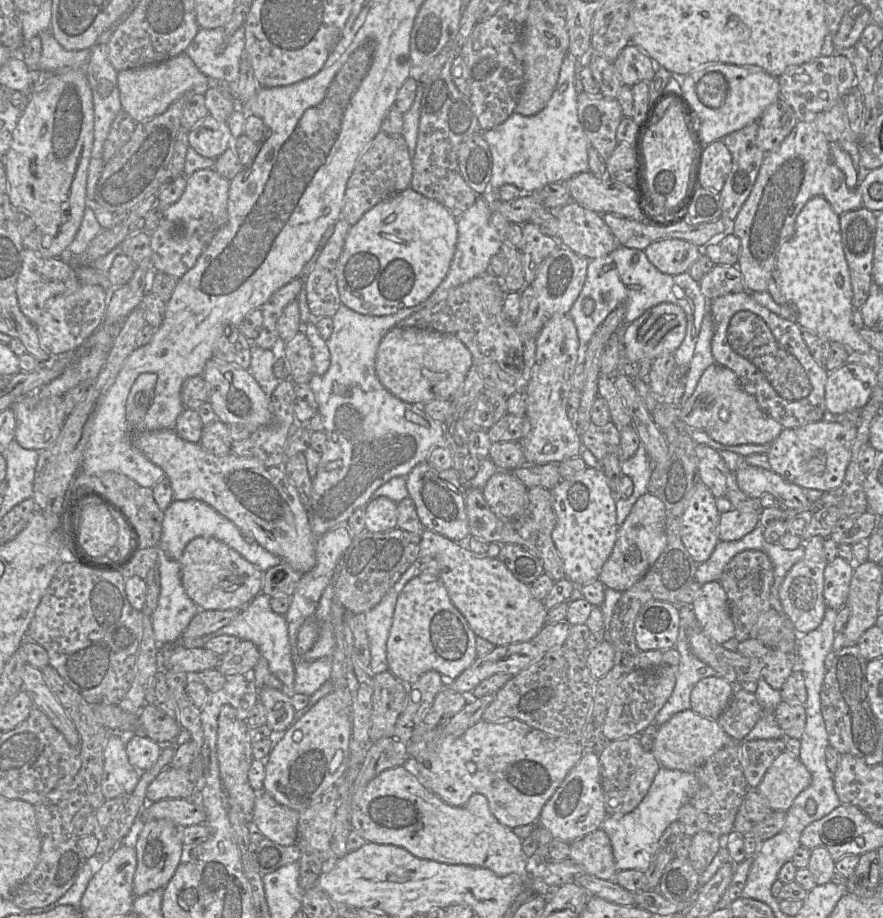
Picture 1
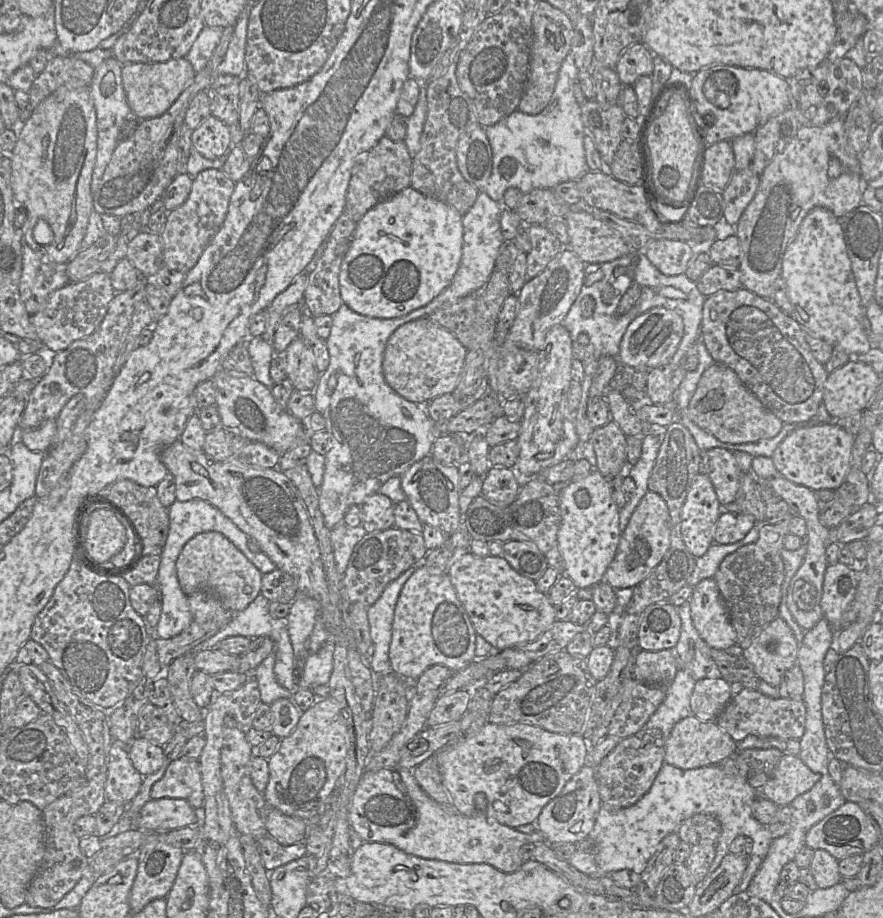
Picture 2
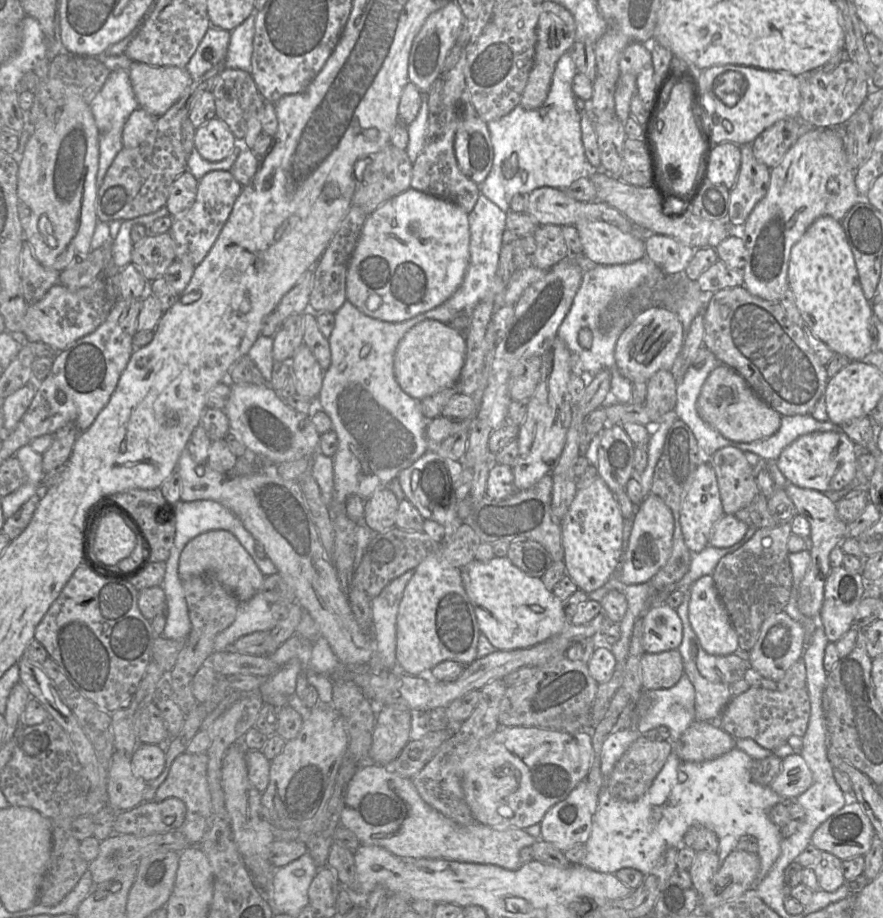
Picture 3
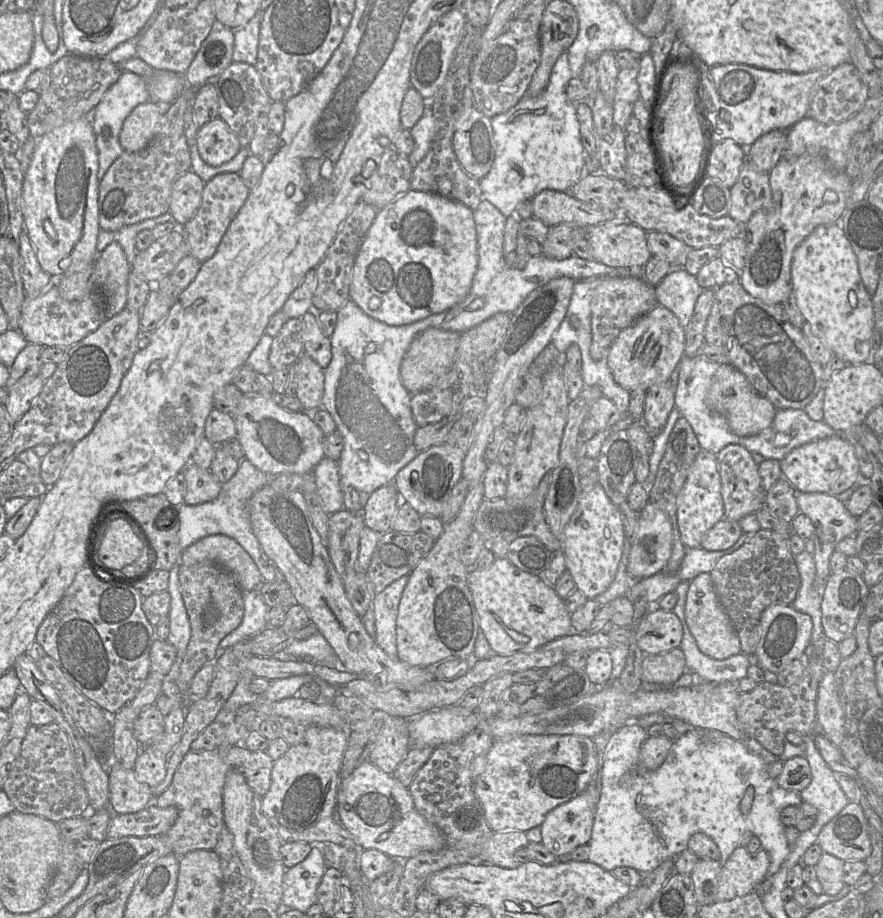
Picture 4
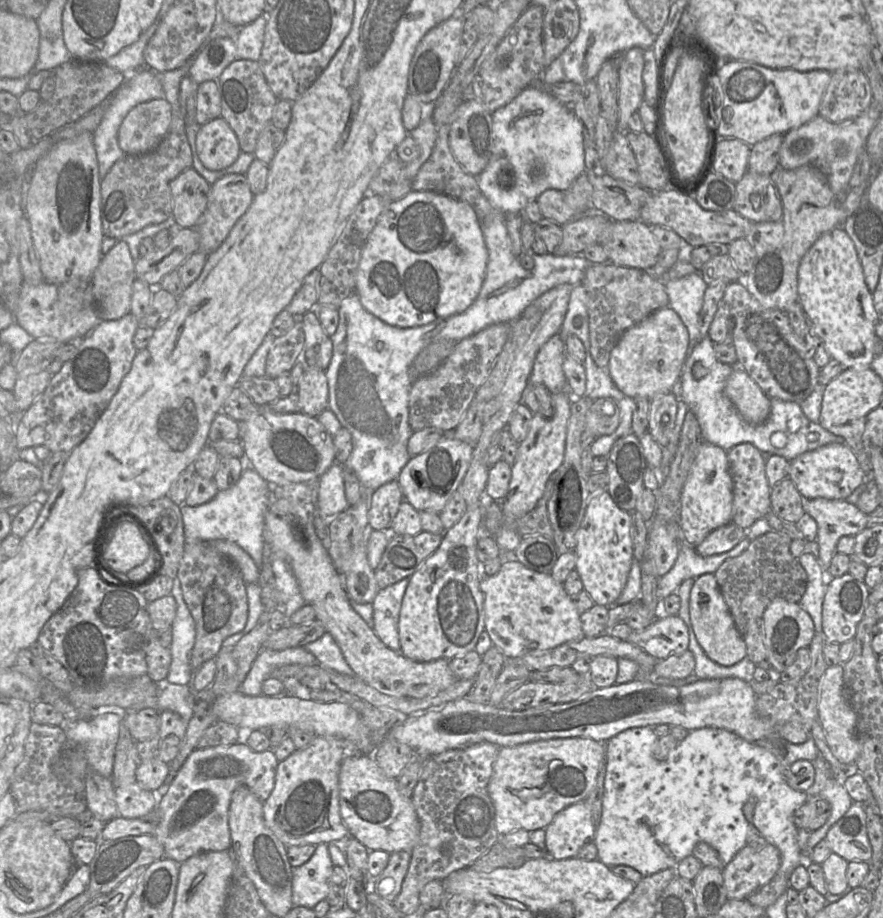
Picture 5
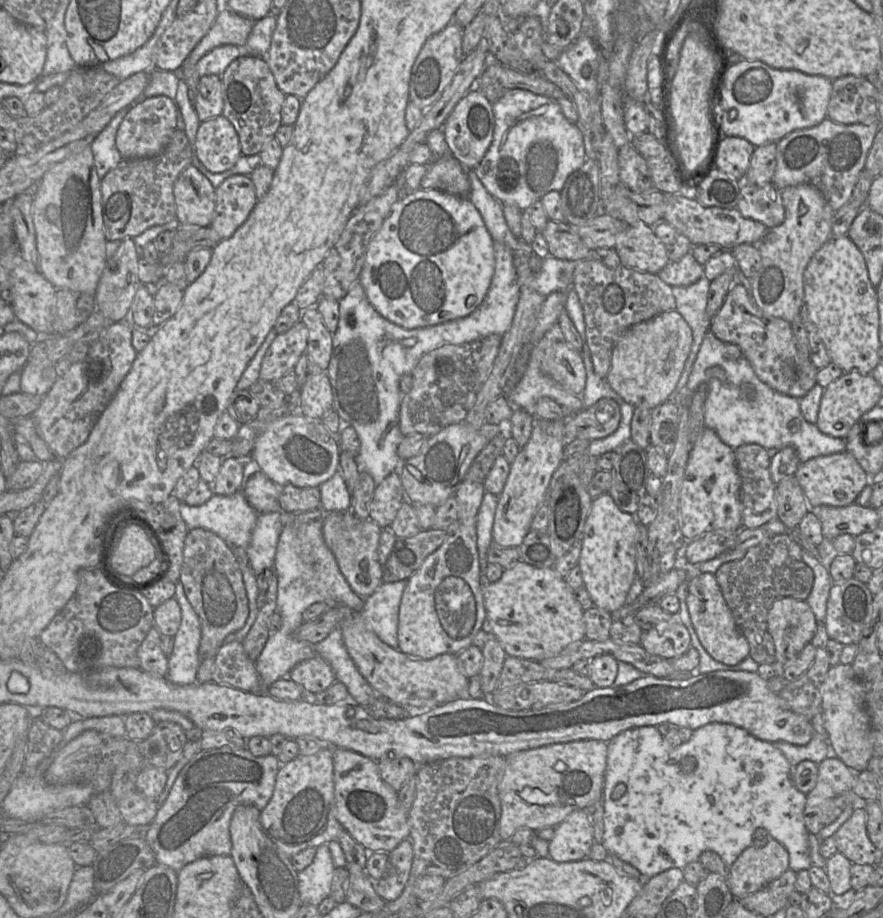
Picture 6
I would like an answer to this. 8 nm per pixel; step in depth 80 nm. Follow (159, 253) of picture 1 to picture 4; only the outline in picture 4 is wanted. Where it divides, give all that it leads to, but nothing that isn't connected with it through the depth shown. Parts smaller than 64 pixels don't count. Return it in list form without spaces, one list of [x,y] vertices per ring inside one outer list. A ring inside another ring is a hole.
[[[221,173],[221,174],[218,174],[218,175],[214,176],[210,181],[208,181],[207,183],[205,183],[205,186],[204,186],[204,189],[203,189],[203,193],[202,193],[201,205],[198,208],[196,214],[184,226],[177,226],[177,227],[182,227],[183,235],[185,237],[185,241],[186,241],[187,246],[188,246],[189,254],[191,256],[194,256],[200,262],[203,263],[204,261],[210,259],[215,254],[215,252],[216,252],[216,250],[217,250],[217,248],[218,248],[218,246],[219,246],[219,244],[221,242],[222,237],[226,233],[226,231],[227,231],[230,223],[232,222],[232,220],[234,219],[234,217],[239,212],[240,208],[244,205],[245,201],[247,200],[247,198],[249,196],[249,193],[250,193],[250,190],[247,188],[247,186],[243,182],[243,180],[240,177],[239,173]]]

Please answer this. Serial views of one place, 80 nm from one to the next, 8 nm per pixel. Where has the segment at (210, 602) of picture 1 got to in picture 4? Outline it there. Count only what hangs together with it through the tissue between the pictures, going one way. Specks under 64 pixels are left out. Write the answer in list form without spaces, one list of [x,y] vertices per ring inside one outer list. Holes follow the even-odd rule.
[[[223,534],[206,536],[182,552],[180,565],[189,566],[201,562],[221,566],[232,575],[244,592],[258,589],[263,582],[250,555],[237,541]]]

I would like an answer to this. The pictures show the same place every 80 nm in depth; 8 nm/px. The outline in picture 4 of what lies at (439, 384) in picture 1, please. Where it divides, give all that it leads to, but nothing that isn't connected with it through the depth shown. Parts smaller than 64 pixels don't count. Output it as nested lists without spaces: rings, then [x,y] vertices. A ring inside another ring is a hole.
[[[429,327],[413,339],[400,367],[401,381],[411,394],[431,389],[451,369],[455,362],[459,338],[460,334],[457,332]]]

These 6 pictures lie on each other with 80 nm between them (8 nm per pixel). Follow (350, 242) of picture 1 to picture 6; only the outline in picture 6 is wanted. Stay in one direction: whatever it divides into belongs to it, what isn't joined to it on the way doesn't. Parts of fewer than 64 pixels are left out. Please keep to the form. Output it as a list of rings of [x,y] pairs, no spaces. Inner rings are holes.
[[[420,188],[403,193],[392,206],[368,245],[359,282],[368,301],[382,317],[404,329],[415,329],[472,313],[488,292],[494,268],[494,241],[471,201],[437,189]]]

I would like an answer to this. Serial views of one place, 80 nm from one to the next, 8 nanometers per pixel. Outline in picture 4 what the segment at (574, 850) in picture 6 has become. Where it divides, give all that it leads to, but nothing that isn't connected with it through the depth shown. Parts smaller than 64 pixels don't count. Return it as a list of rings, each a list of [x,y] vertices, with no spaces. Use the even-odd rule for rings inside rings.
[[[586,790],[551,810],[541,825],[542,844],[558,858],[590,841],[595,809]]]

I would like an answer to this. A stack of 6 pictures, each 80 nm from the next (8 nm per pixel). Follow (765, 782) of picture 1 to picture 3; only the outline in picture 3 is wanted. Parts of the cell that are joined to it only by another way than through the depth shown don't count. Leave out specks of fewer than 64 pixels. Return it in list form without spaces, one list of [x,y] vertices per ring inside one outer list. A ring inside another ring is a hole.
[[[796,753],[782,759],[780,772],[769,786],[778,795],[794,800],[804,793],[812,783],[811,770],[804,758],[799,753]]]

